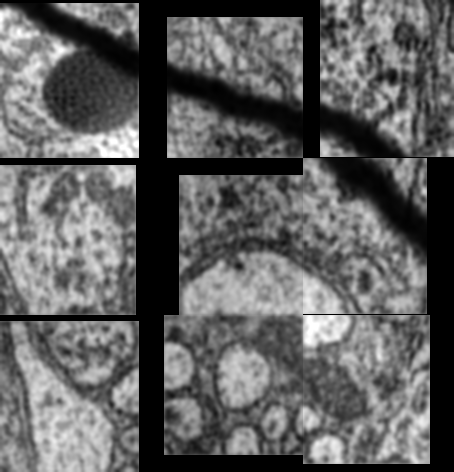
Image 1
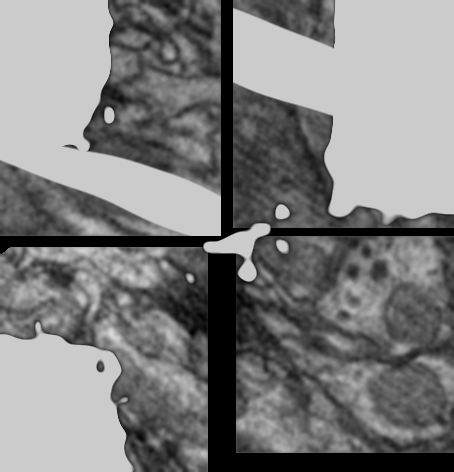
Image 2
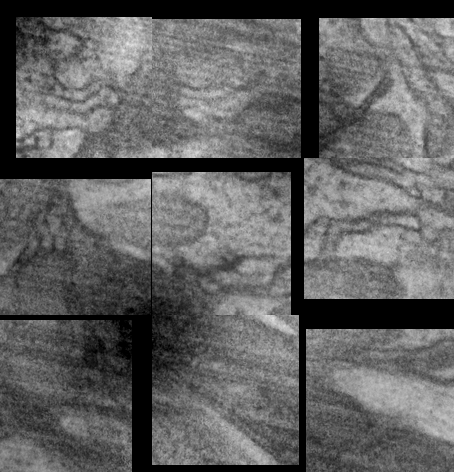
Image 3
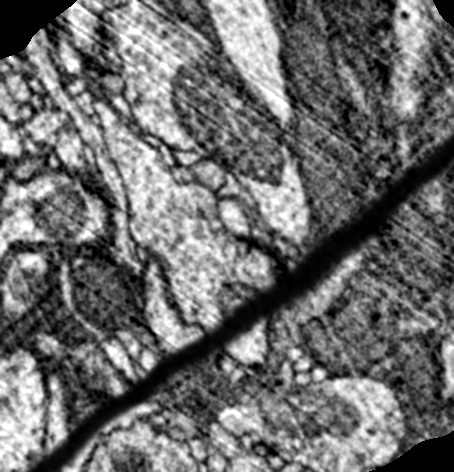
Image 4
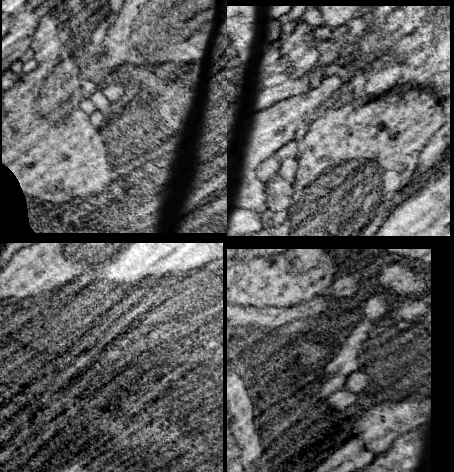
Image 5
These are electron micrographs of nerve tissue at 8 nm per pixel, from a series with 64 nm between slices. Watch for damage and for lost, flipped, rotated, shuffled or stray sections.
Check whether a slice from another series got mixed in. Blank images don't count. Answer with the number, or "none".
1

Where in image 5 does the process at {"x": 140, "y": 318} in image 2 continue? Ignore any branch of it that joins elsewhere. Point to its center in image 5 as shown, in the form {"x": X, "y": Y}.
{"x": 349, "y": 458}

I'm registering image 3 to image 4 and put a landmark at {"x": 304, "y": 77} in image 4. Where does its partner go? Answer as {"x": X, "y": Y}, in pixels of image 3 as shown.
{"x": 327, "y": 410}

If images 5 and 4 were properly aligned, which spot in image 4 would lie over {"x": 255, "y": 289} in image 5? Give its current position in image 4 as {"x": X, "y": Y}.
{"x": 31, "y": 422}

